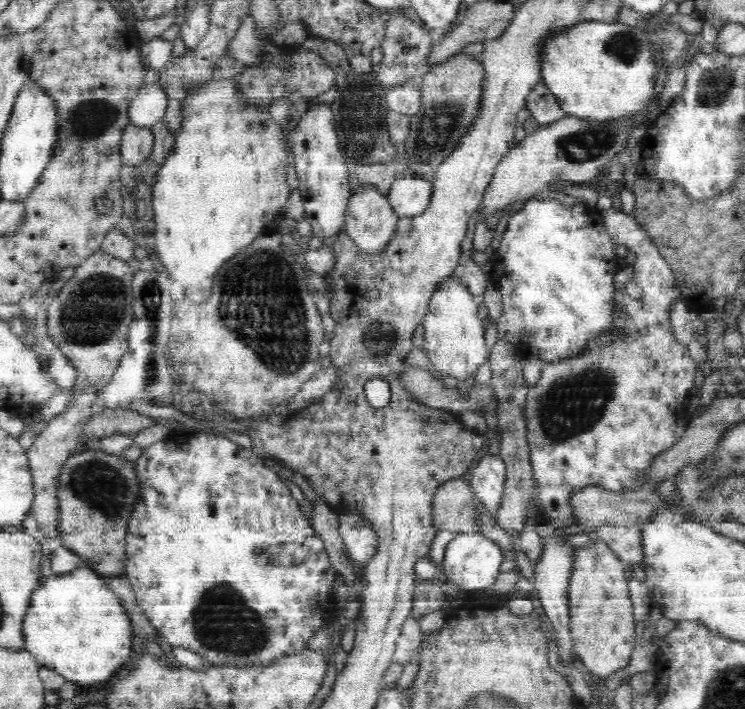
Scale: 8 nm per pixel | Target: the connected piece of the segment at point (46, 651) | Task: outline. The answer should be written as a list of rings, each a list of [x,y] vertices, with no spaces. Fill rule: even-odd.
[[[92,567],[74,569],[68,573],[51,574],[44,578],[44,582],[33,592],[30,610],[24,622],[25,650],[37,658],[39,664],[45,664],[56,672],[62,674],[68,681],[80,686],[94,685],[100,682],[108,682],[118,672],[125,675],[129,669],[126,662],[134,660],[134,623],[132,617],[126,612],[123,598],[112,590],[104,576],[96,574]]]

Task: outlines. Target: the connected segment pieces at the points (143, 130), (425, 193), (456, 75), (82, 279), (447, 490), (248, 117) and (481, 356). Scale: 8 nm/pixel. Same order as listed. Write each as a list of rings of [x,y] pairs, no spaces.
[[[128,124],[121,140],[121,156],[123,165],[134,168],[142,165],[154,150],[154,132],[150,127]]]
[[[406,174],[396,179],[386,197],[390,205],[396,209],[398,216],[416,216],[426,210],[434,196],[434,185],[430,180],[414,174]]]
[[[465,49],[432,65],[419,82],[421,107],[416,114],[411,115],[412,130],[403,146],[408,155],[418,163],[427,165],[437,165],[448,159],[472,132],[472,128],[476,128],[483,107],[484,79],[483,57],[472,49]]]
[[[101,249],[75,269],[74,276],[46,309],[47,334],[78,369],[75,386],[97,384],[101,389],[108,384],[127,350],[126,336],[133,312],[132,283],[136,272],[129,261]]]
[[[462,476],[444,480],[432,496],[432,525],[437,530],[451,530],[456,534],[478,532],[476,505],[470,484],[468,485]]]
[[[230,79],[214,80],[202,85],[185,100],[184,128],[177,133],[176,150],[164,164],[154,185],[155,252],[158,261],[174,284],[182,287],[184,297],[194,305],[211,301],[212,284],[220,268],[256,236],[268,230],[291,196],[286,183],[287,155],[285,128],[274,121],[268,110],[238,107],[240,93]]]
[[[456,281],[440,283],[438,290],[432,295],[422,320],[423,350],[438,377],[448,376],[456,378],[457,382],[464,382],[468,378],[474,378],[472,376],[486,362],[489,350],[484,341],[485,325],[477,315],[476,308],[478,305],[474,302],[473,294]]]

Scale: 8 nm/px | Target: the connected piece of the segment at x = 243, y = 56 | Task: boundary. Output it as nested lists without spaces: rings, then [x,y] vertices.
[[[252,15],[244,18],[244,22],[238,28],[238,32],[228,43],[225,54],[235,58],[243,65],[258,64],[261,54],[260,45],[264,42],[258,36],[256,29]]]

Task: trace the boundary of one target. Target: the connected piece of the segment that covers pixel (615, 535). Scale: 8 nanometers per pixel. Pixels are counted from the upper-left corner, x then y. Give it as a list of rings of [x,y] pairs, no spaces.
[[[601,526],[592,538],[600,538],[624,563],[640,565],[644,558],[643,526]]]

